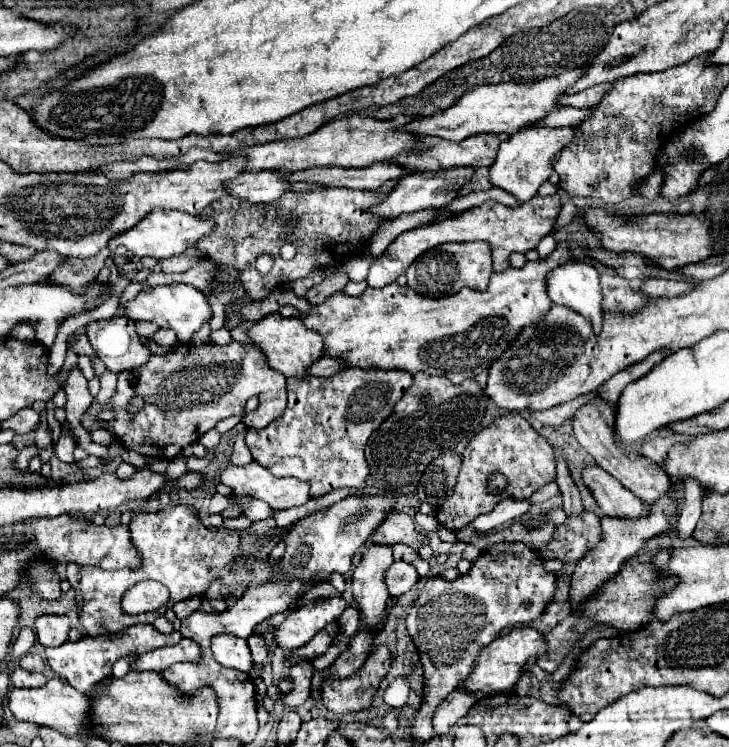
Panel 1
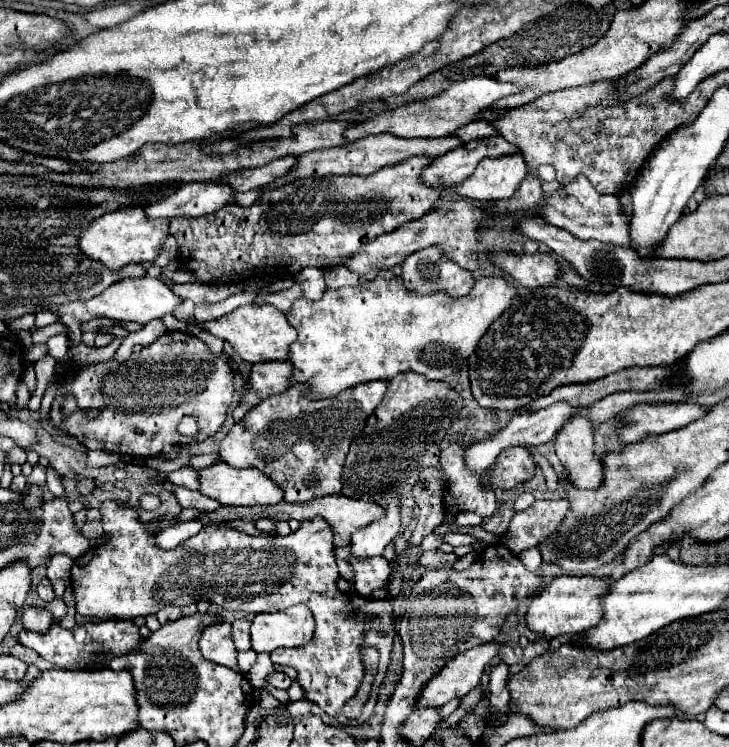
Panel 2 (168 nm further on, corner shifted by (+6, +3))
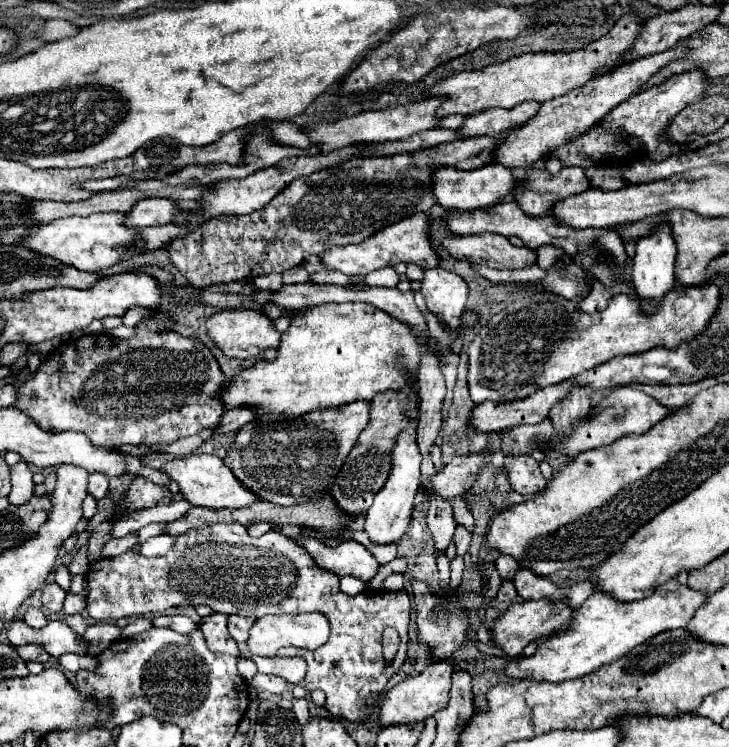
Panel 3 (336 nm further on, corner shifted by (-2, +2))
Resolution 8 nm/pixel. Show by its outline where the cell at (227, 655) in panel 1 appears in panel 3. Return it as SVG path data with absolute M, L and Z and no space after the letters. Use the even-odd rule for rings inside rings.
M210 614L200 624L200 630L204 634L206 646L212 652L226 652L232 656L238 656L238 646L228 634L228 616L226 614Z

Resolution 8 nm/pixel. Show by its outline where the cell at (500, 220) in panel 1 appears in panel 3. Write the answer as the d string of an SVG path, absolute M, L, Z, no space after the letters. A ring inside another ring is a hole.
M412 214L412 216L396 222L396 226L386 226L384 230L378 230L376 234L372 234L372 238L366 238L360 244L348 244L342 248L326 250L320 256L320 260L324 262L324 266L328 270L338 270L348 276L356 276L356 274L364 276L372 270L378 270L384 266L396 266L400 262L418 264L420 268L436 268L436 266L440 266L440 260L434 254L434 248L430 246L428 224L430 224L430 220L426 214Z

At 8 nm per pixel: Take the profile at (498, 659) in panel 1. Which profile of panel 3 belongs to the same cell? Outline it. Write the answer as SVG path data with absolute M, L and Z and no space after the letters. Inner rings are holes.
M434 662L426 666L418 676L406 678L400 684L396 684L392 690L388 690L380 702L378 712L378 724L380 726L392 726L392 724L412 724L422 722L428 716L434 716L436 710L444 708L448 702L448 692L452 684L452 672L456 670L456 664L450 662Z

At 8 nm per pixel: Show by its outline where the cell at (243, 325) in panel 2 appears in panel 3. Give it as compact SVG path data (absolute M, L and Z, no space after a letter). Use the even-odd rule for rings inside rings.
M232 308L232 310L218 310L206 320L208 338L218 346L228 358L248 360L258 356L258 352L266 348L278 348L280 332L274 328L272 320L262 312L248 310L248 308Z

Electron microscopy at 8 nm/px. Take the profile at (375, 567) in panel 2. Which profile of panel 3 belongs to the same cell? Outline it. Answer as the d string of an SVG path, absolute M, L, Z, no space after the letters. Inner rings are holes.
M304 536L300 538L300 544L308 550L308 554L314 558L316 566L322 570L328 570L336 576L354 576L362 582L368 582L378 572L376 558L358 542L354 540L342 540L336 548L326 546L324 542Z

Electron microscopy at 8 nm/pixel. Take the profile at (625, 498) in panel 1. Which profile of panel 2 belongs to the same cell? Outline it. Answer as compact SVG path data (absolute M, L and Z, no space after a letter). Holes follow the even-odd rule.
M572 417L556 435L556 455L578 489L598 489L604 483L604 465L594 453L592 425L584 417Z

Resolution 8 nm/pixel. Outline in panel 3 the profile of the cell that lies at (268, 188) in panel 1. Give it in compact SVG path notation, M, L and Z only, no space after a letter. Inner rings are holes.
M144 198L136 202L126 218L124 226L128 228L146 228L146 226L164 226L172 222L176 216L186 216L186 212L178 210L176 202L168 198Z

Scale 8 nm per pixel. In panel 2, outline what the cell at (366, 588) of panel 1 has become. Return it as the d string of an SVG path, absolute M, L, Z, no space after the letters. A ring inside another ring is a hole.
M384 493L384 495L378 495L374 499L374 503L378 503L378 505L382 505L386 509L386 517L380 519L380 521L370 523L368 527L358 529L352 535L352 541L350 541L352 557L382 555L384 547L390 541L394 541L394 537L400 531L400 511L398 511L400 499L396 495L392 495L392 493Z

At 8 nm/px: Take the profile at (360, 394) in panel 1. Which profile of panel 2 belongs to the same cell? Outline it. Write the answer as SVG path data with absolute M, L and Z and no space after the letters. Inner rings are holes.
M388 381L360 383L352 389L346 389L344 393L338 393L332 399L322 401L310 399L306 391L308 385L292 385L284 393L270 395L266 401L256 405L240 423L236 423L220 445L220 455L228 465L238 469L244 467L260 469L264 475L268 475L284 489L284 501L288 503L306 503L316 497L342 491L342 467L346 453L350 449L350 441L364 429L364 421L374 413L376 405L380 405L380 401L384 399L384 393L388 391Z

